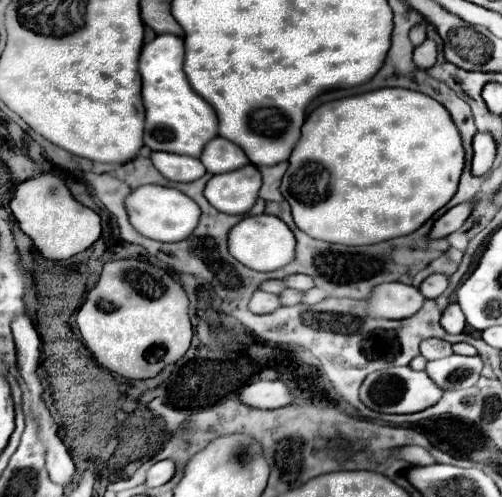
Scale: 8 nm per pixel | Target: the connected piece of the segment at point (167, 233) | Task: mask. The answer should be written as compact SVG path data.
M143 185L131 191L131 195L125 199L125 205L131 225L141 235L155 241L183 241L197 229L201 219L199 205L193 199L189 199L177 189L161 187L161 185Z

